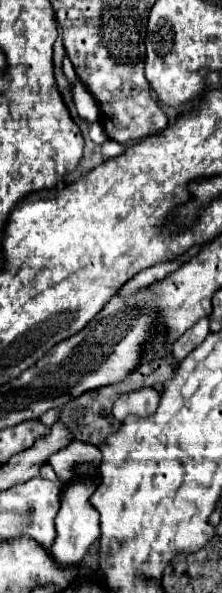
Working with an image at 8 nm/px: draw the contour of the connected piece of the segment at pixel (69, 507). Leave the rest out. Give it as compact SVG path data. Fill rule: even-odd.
M80 479L66 487L62 497L62 507L56 515L56 539L50 547L52 557L62 565L76 565L84 559L90 545L100 537L100 523L98 523L98 511L90 503L90 495L96 489L94 479Z

